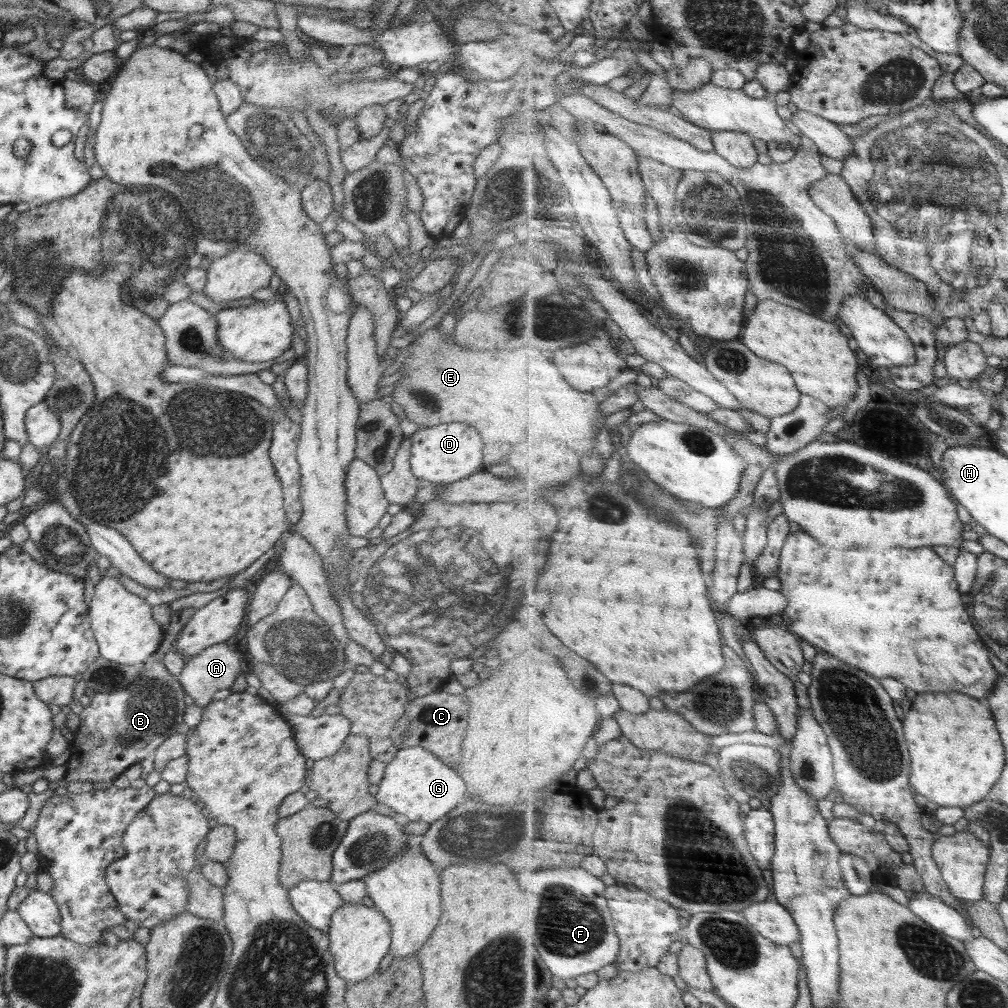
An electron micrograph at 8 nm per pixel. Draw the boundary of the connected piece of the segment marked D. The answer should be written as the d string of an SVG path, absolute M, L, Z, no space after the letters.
M460 422L437 424L431 427L421 427L410 436L411 449L409 463L414 476L424 483L450 484L462 480L482 466L482 440L480 434Z

